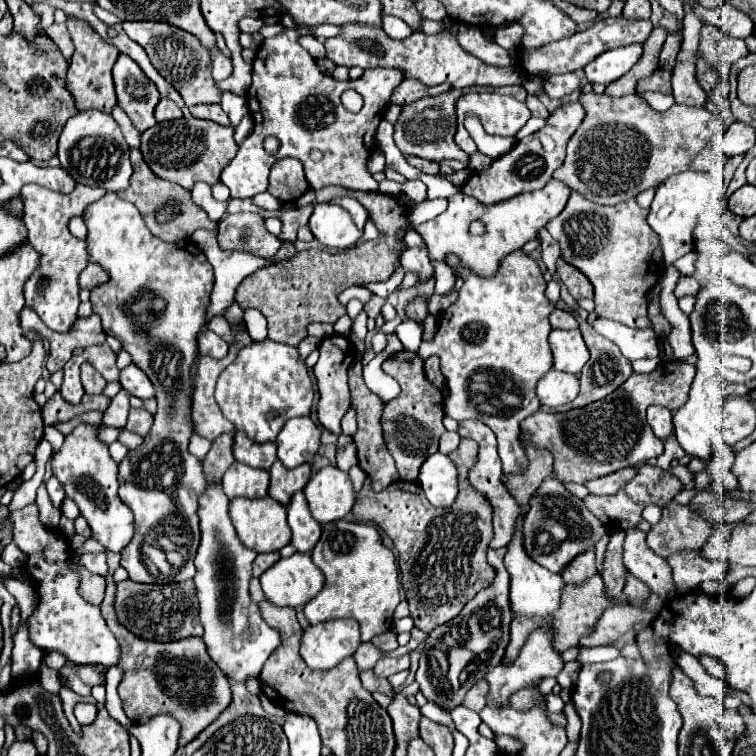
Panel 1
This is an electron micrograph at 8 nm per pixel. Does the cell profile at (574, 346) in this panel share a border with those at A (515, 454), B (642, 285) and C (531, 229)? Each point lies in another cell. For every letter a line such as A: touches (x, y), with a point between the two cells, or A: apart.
A: touches (550, 348)
B: apart
C: apart

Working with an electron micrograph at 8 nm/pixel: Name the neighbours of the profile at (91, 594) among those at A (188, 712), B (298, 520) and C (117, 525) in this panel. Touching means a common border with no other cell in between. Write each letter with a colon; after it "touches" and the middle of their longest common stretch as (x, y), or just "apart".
A: touches (104, 591)
B: apart
C: apart

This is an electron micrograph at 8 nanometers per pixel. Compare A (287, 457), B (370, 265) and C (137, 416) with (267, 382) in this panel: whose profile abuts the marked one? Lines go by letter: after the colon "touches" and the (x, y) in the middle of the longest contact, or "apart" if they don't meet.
A: touches (287, 421)
B: touches (282, 342)
C: apart

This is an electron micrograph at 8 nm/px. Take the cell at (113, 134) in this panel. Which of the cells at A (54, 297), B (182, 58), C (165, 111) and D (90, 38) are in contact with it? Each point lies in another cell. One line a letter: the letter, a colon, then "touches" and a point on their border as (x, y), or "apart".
A: touches (92, 186)
B: apart
C: apart
D: touches (95, 108)

